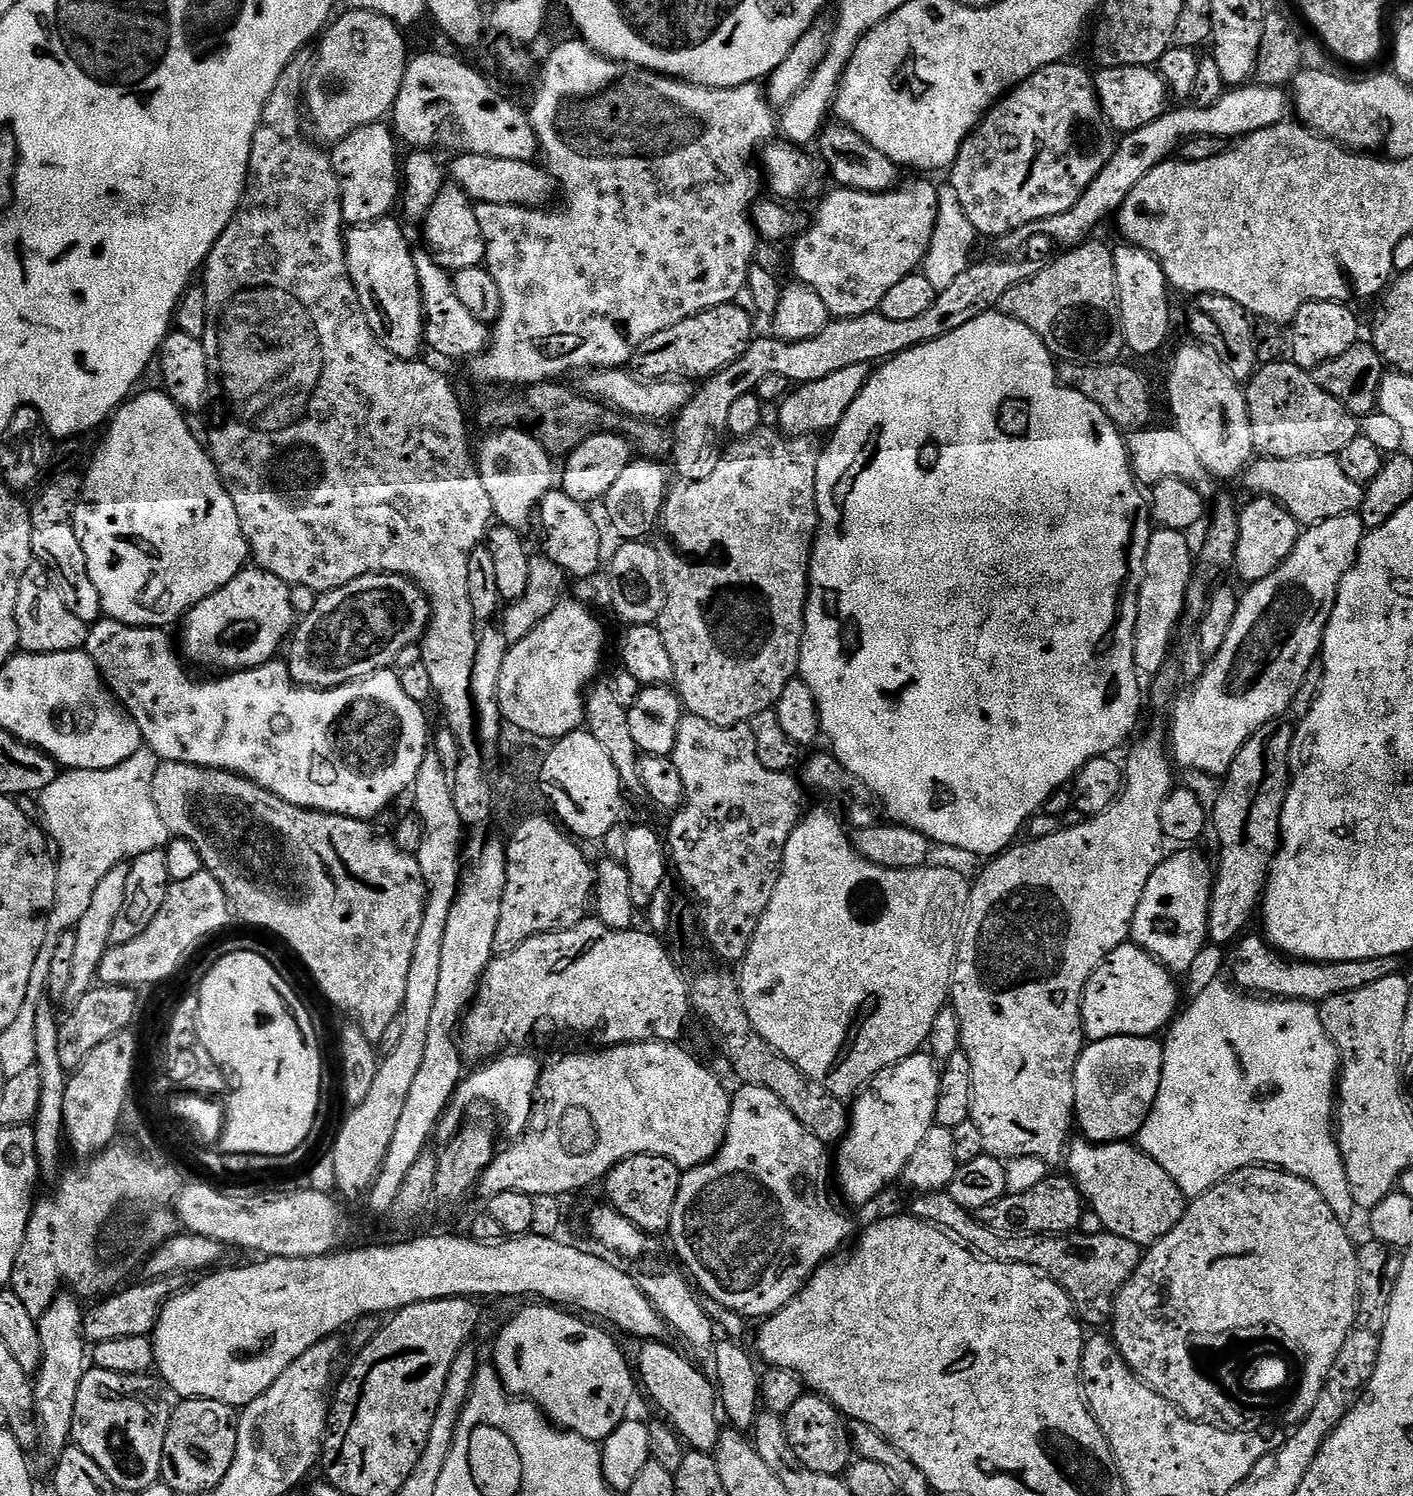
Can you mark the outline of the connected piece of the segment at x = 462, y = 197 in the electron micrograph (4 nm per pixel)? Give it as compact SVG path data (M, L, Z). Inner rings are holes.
M444 186L438 198L434 198L434 206L424 216L424 240L426 251L432 261L449 274L462 270L478 268L484 262L484 239L476 218L473 201L469 200L464 191L455 186Z

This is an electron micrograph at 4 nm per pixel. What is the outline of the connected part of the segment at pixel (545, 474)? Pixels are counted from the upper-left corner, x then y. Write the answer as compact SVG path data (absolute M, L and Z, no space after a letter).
M505 427L493 431L484 440L480 452L478 448L478 467L482 487L486 498L490 498L492 515L503 527L520 530L528 523L533 523L534 513L539 509L542 498L553 491L552 464L553 457L526 430Z

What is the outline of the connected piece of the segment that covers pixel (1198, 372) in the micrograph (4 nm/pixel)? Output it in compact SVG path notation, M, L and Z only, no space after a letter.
M1192 346L1196 348L1184 348L1172 360L1172 369L1168 372L1168 404L1172 407L1172 420L1177 432L1182 434L1182 438L1186 438L1187 445L1194 452L1194 458L1198 458L1198 462L1206 469L1209 477L1220 480L1232 480L1241 475L1253 463L1254 453L1252 450L1252 435L1250 434L1250 414L1248 413L1248 403L1244 397L1244 388L1237 381L1233 380L1232 373L1227 367L1222 366L1221 361L1217 360L1211 351L1205 350L1200 346Z

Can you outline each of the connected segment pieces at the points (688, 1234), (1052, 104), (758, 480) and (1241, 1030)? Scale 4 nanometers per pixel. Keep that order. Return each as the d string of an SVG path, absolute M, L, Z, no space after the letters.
M746 1084L737 1089L737 1092L733 1091L730 1096L732 1105L729 1108L728 1125L720 1142L720 1149L711 1160L707 1160L697 1168L687 1169L680 1177L680 1185L668 1223L668 1232L670 1237L672 1236L672 1248L676 1251L677 1258L684 1263L685 1270L692 1275L691 1283L697 1289L700 1287L714 1303L721 1304L719 1307L723 1311L735 1312L736 1315L745 1318L751 1318L751 1316L767 1318L785 1308L794 1297L798 1296L800 1289L808 1283L817 1268L829 1258L835 1257L841 1251L839 1248L853 1239L854 1231L852 1232L851 1222L846 1217L840 1216L838 1209L831 1208L824 1200L819 1200L815 1190L812 1189L812 1152L808 1147L813 1147L814 1141L812 1135L798 1122L798 1118L794 1118L794 1114L790 1114L790 1110L786 1110L786 1106L782 1106L780 1099L770 1094L770 1090L762 1090L762 1086Z
M1072 63L1051 64L1023 80L985 112L984 119L962 142L950 169L950 183L966 218L981 237L1003 238L1027 224L1070 210L1094 178L1102 174L1114 144L1100 137L1102 117L1093 77Z
M761 430L756 432L752 436L746 436L737 439L732 442L732 445L728 449L723 449L724 457L721 455L716 461L714 466L714 474L710 474L710 478L706 478L702 482L693 484L691 482L685 483L684 488L676 488L667 493L664 498L664 510L662 513L662 529L666 535L672 539L672 544L680 552L666 552L666 550L660 552L660 575L662 577L662 593L664 592L664 604L662 600L662 607L658 612L658 631L662 642L666 646L666 651L670 654L670 662L674 664L674 674L672 679L674 681L674 691L680 698L681 705L691 715L702 718L706 722L710 722L714 726L719 728L733 728L736 724L748 724L749 722L755 721L764 711L771 709L777 702L778 698L782 694L782 690L786 690L786 686L790 681L797 675L798 665L800 662L800 637L804 635L804 607L808 601L808 567L812 561L812 541L814 521L816 520L816 471L818 470L818 462L816 457L818 455L817 449L812 449L807 439L804 438L789 438L779 431L773 430L773 432L767 432L767 430Z
M1219 978L1193 997L1188 1009L1181 1011L1163 1041L1164 1060L1161 1062L1161 1084L1153 1108L1138 1133L1138 1147L1149 1156L1164 1175L1169 1176L1180 1187L1186 1198L1206 1194L1215 1184L1221 1184L1227 1176L1243 1168L1267 1166L1279 1168L1308 1180L1325 1201L1332 1202L1336 1196L1336 1183L1344 1180L1344 1163L1340 1157L1340 1146L1334 1135L1334 1105L1338 1100L1338 1073L1342 1068L1342 1053L1324 1027L1322 1012L1315 1003L1304 1000L1277 1000L1257 998L1237 990L1227 979Z

